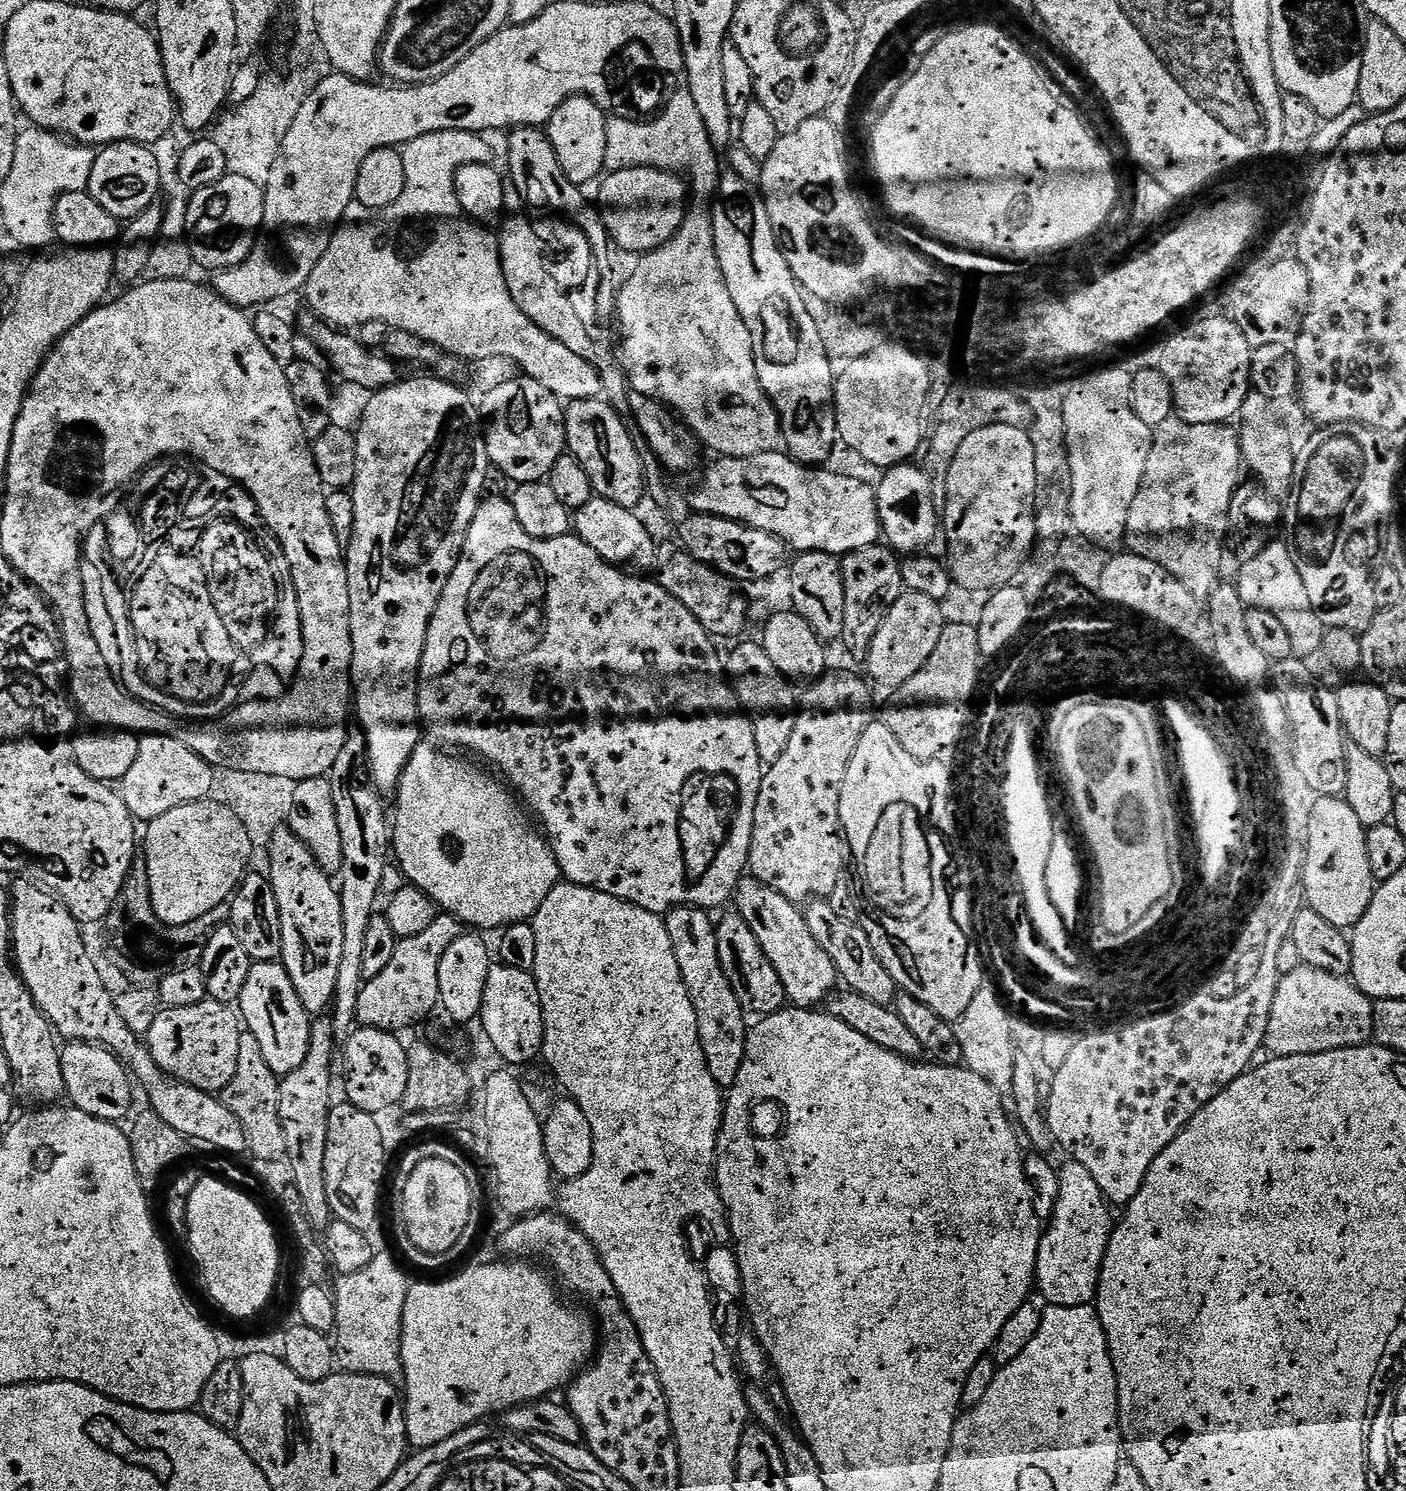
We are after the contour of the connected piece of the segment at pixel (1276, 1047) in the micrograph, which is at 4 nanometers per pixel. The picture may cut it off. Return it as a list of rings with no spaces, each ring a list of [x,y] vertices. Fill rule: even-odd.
[[[1300,968],[1281,975],[1278,982],[1278,994],[1274,994],[1274,1007],[1270,1010],[1270,1026],[1266,1026],[1264,1048],[1273,1057],[1301,1056],[1318,1054],[1339,1048],[1361,1048],[1372,1040],[1373,1001],[1362,989],[1357,988],[1351,979],[1326,974],[1326,970]]]

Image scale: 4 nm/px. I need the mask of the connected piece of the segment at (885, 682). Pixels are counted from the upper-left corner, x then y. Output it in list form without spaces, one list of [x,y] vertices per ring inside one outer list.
[[[907,590],[900,595],[898,602],[894,602],[894,606],[890,606],[866,653],[867,675],[873,685],[881,684],[887,690],[895,690],[910,678],[914,678],[914,674],[918,674],[922,666],[926,666],[930,654],[934,654],[934,646],[938,646],[938,638],[942,638],[946,623],[946,617],[940,608],[943,608],[941,601]]]

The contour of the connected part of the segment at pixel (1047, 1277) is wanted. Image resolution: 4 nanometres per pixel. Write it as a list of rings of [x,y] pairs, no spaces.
[[[1070,1158],[1066,1163],[1061,1163],[1058,1174],[1058,1202],[1055,1203],[1052,1217],[1040,1238],[1034,1282],[1037,1291],[1041,1292],[1046,1300],[1044,1302],[1051,1307],[1092,1304],[1096,1298],[1097,1286],[1100,1284],[1101,1264],[1105,1258],[1105,1250],[1108,1249],[1114,1220],[1112,1221],[1110,1216],[1111,1209],[1107,1200],[1101,1194],[1097,1182],[1087,1172],[1086,1166]]]

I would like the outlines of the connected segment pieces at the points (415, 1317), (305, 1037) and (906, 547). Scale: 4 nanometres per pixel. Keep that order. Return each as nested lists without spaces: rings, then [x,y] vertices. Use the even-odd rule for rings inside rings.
[[[520,1258],[504,1263],[508,1264],[480,1264],[477,1268],[468,1268],[465,1272],[458,1273],[453,1280],[442,1281],[441,1284],[413,1283],[409,1287],[406,1306],[402,1314],[400,1357],[404,1367],[404,1375],[402,1377],[404,1417],[408,1427],[408,1442],[413,1449],[429,1448],[438,1442],[446,1442],[446,1438],[466,1430],[470,1425],[487,1421],[489,1419],[487,1416],[491,1412],[503,1414],[512,1408],[517,1408],[520,1404],[528,1404],[531,1400],[542,1400],[551,1397],[553,1394],[556,1394],[560,1387],[561,1391],[565,1386],[571,1384],[581,1369],[593,1359],[598,1347],[598,1332],[594,1327],[593,1321],[591,1319],[588,1321],[582,1313],[575,1312],[572,1308],[567,1308],[560,1301],[559,1294],[556,1293],[557,1285],[551,1279],[548,1281],[536,1269],[539,1267],[535,1263],[525,1262]]]
[[[253,963],[250,978],[246,978],[246,986],[242,986],[238,1012],[243,1027],[254,1034],[254,1038],[258,1038],[266,1063],[276,1076],[286,1077],[302,1066],[310,1046],[312,1020],[302,1006],[302,998],[298,998],[298,990],[294,990],[294,982],[290,982],[290,974],[284,969],[283,963]]]
[[[912,462],[896,464],[883,473],[875,485],[880,526],[887,547],[897,554],[920,554],[938,536],[938,506],[932,493],[932,479],[923,467]]]

